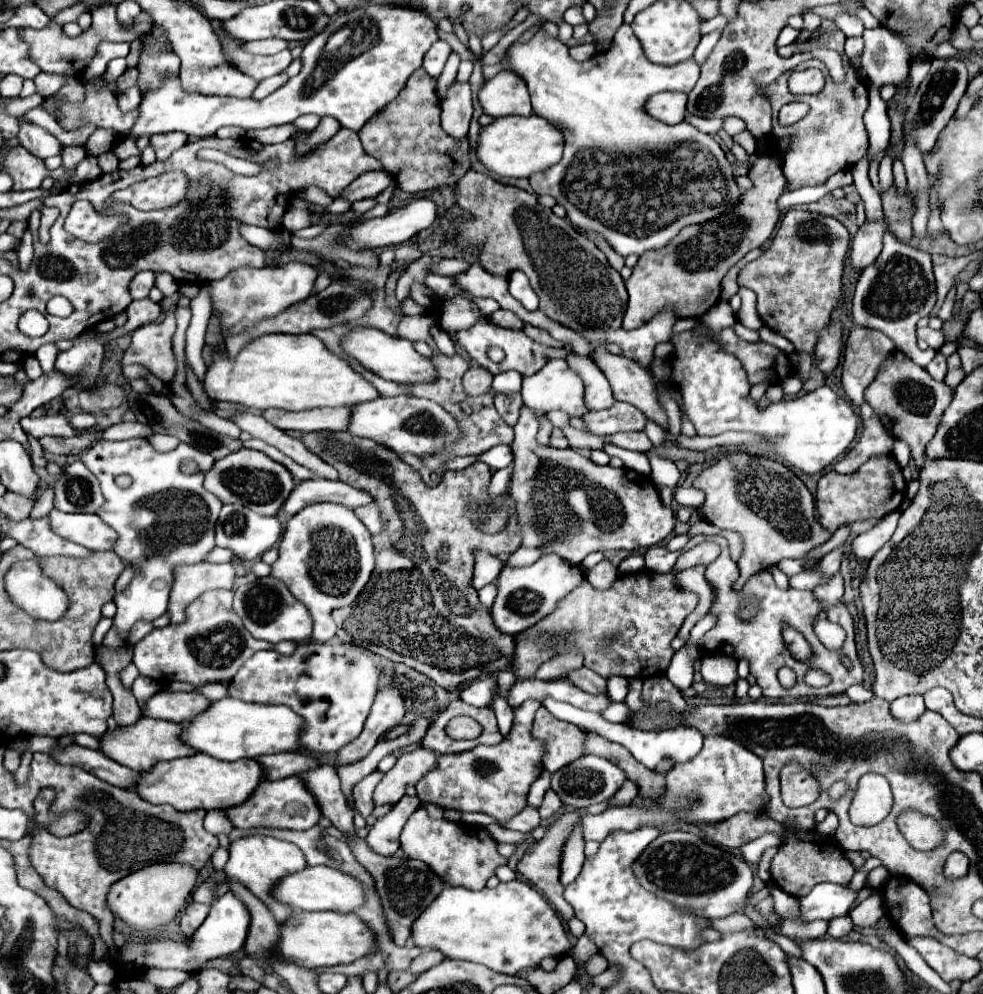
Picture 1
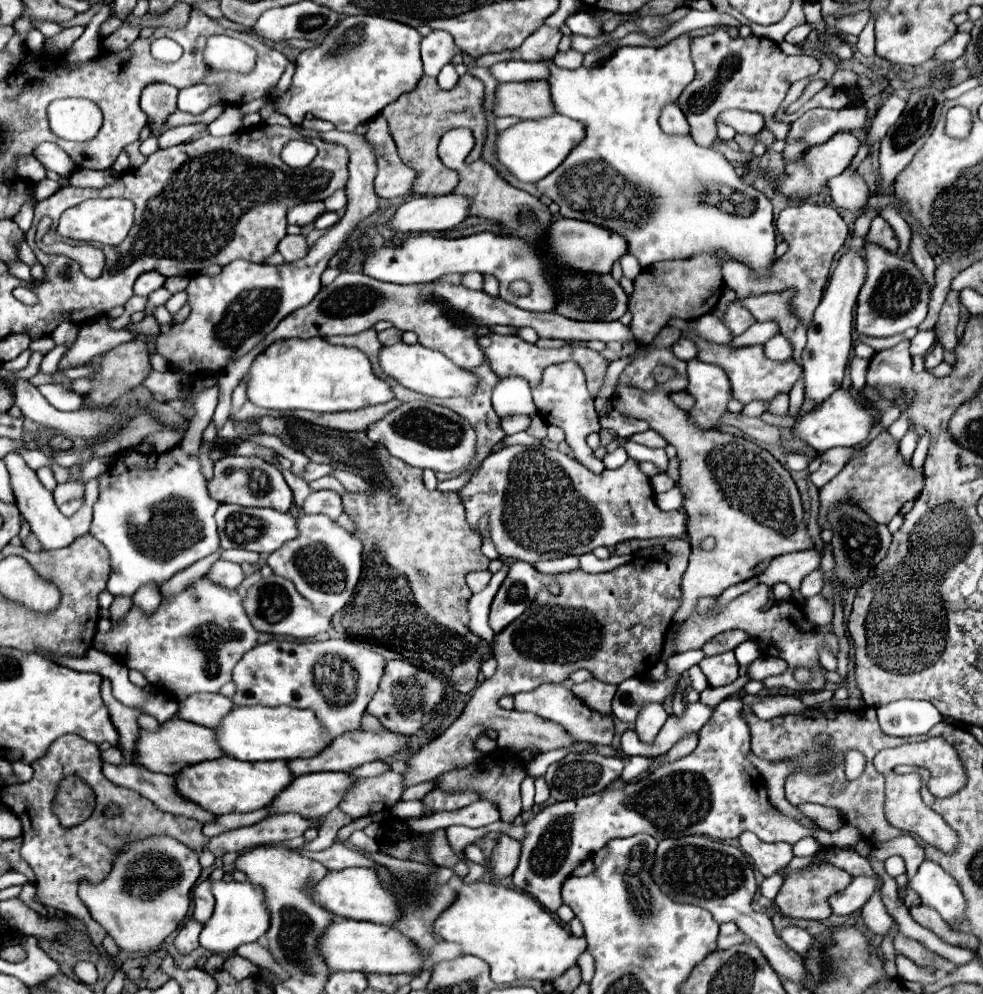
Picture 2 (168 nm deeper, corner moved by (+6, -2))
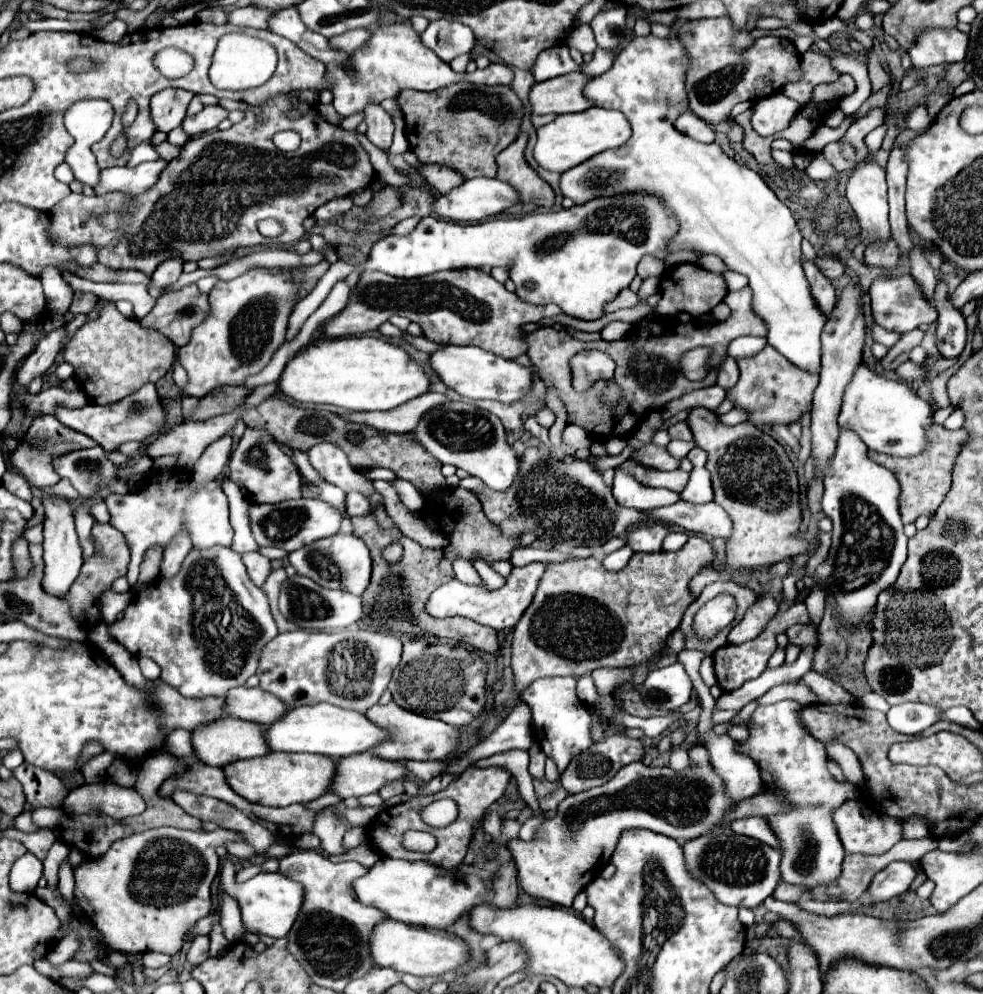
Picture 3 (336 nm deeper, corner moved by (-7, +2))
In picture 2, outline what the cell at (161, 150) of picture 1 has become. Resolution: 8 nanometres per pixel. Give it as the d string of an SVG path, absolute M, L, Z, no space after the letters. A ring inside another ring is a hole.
M188 124L188 126L176 126L166 130L164 134L160 134L160 148L168 148L168 146L176 146L176 144L184 144L190 142L194 136L206 132L208 124Z

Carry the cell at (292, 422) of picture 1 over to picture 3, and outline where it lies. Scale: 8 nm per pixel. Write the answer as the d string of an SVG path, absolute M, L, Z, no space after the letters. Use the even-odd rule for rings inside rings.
M425 392L423 396L409 400L409 404L401 404L401 408L393 408L385 412L349 412L349 414L343 414L341 418L357 422L357 424L373 426L381 432L403 434L403 432L411 432L429 408L443 402L445 402L443 394Z

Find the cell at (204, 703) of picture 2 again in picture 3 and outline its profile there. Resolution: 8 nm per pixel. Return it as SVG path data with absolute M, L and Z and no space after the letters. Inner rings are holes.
M239 686L225 694L223 710L233 718L269 726L281 716L281 712L287 710L287 706L273 694L263 692L261 688Z

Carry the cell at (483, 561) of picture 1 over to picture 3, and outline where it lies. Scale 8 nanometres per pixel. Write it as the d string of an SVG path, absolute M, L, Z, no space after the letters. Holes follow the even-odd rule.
M475 560L473 562L473 566L475 566L475 570L479 572L479 576L483 578L483 582L485 582L485 586L489 588L489 590L499 590L503 584L505 584L505 578L501 576L501 574L497 574L487 562L483 562L483 560Z

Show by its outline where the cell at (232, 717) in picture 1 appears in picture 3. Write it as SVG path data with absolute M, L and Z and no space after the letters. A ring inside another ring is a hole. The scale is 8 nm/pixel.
M333 704L297 706L287 710L279 720L265 726L265 744L273 752L311 752L331 758L343 758L365 752L387 738L387 732L369 722L363 714Z

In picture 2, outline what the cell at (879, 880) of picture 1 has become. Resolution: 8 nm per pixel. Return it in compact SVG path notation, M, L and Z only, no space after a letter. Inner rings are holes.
M891 856L884 861L884 869L892 877L906 873L904 860L900 856Z

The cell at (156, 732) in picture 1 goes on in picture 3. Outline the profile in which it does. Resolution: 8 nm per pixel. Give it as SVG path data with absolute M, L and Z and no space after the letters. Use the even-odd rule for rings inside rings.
M221 716L209 724L197 726L191 732L191 746L193 746L193 754L207 766L223 766L233 760L253 758L253 756L261 756L261 754L269 752L269 748L265 746L265 740L263 740L261 724L245 722L245 720L231 718L231 716Z

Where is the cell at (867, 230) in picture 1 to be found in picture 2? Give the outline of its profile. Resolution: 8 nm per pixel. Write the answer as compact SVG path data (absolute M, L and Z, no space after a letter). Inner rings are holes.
M848 250L838 262L836 270L832 272L822 302L814 312L808 330L808 342L802 352L806 398L814 404L814 408L818 408L826 398L830 398L832 392L836 392L842 384L844 370L848 364L848 354L852 348L852 310L856 306L858 292L864 284L864 272L866 272L864 254Z

